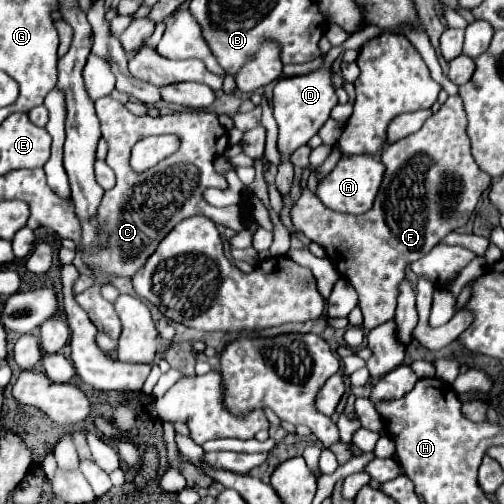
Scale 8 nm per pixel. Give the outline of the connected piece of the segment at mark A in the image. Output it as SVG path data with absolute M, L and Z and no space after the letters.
M365 153L365 155L355 155L355 157L343 157L335 165L335 169L319 183L317 197L333 211L353 213L353 215L365 213L373 207L375 195L377 195L381 181L383 181L383 173L385 173L385 165L375 155Z

